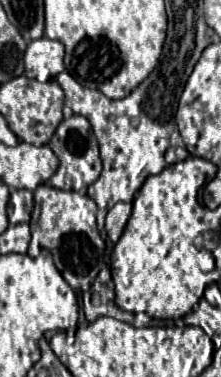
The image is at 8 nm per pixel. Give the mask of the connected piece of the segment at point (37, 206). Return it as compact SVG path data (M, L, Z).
M46 183L34 191L34 211L32 221L29 221L31 240L27 253L37 257L42 249L48 249L56 269L74 291L90 289L92 277L96 279L104 267L104 241L98 229L94 229L94 215L96 203L88 195L76 191L60 191Z

